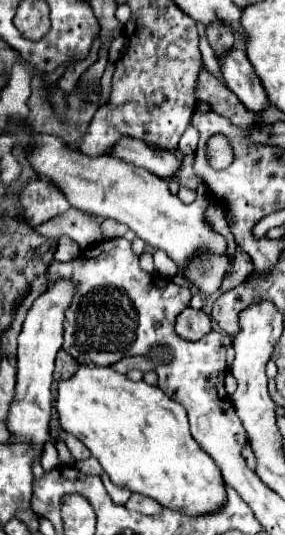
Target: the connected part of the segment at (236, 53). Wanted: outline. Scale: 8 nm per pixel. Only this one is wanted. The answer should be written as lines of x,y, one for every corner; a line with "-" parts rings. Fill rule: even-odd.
228,49
218,59
222,77
226,87
238,95
238,99
252,111
262,111
268,107
268,97
264,93
264,87
260,85
260,79
256,77
244,49

